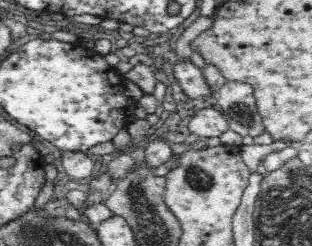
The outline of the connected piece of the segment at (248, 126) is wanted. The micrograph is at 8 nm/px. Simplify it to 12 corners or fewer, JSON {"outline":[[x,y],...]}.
{"outline":[[228,81],[218,110],[229,130],[252,138],[265,132],[252,85]]}

